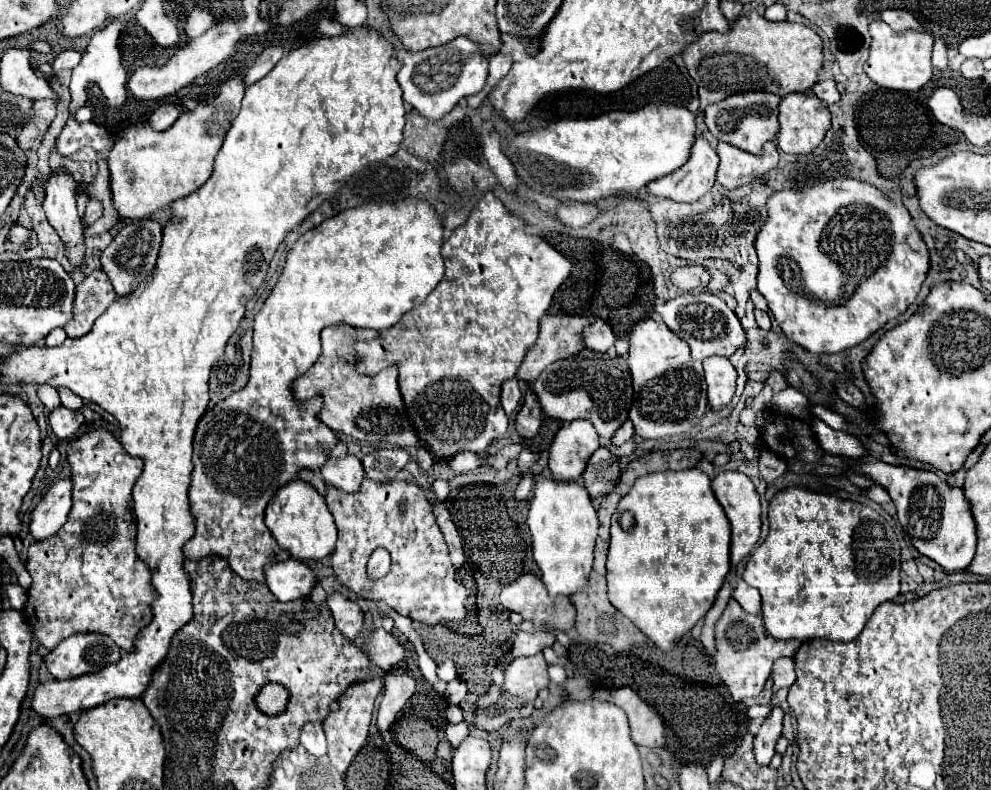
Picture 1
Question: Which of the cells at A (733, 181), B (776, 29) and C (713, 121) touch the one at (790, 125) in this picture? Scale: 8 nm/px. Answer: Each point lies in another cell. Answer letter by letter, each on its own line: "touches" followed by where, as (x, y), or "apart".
A: touches (776, 146)
B: touches (795, 91)
C: touches (777, 120)

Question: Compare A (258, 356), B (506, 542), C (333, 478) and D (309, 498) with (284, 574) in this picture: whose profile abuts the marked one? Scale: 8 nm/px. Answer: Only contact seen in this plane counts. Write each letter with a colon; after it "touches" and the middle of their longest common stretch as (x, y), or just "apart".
A: touches (265, 571)
B: apart
C: apart
D: touches (299, 560)

